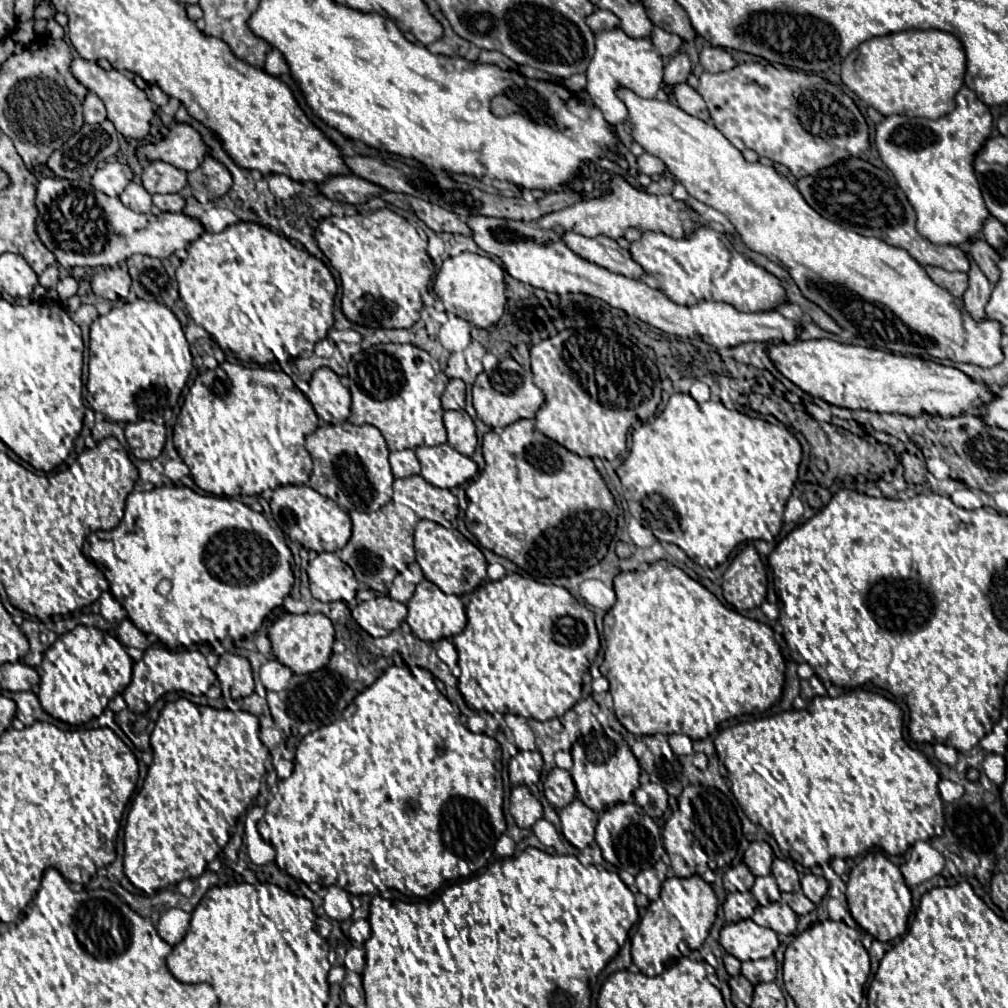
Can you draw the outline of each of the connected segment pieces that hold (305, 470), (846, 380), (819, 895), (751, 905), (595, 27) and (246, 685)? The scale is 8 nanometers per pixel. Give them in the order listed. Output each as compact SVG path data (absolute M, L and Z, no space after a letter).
M223 362L193 382L173 442L201 490L237 498L285 484L307 484L313 460L305 450L305 436L317 428L313 406L285 372Z
M797 340L797 344L769 344L767 356L773 366L803 392L849 410L899 412L919 416L921 412L959 416L965 410L977 410L993 396L985 384L973 382L957 368L941 366L933 360L895 356L877 348L847 346L835 340Z
M805 874L801 880L801 886L803 886L803 894L815 904L819 904L823 900L823 896L827 894L827 888L829 888L829 884L823 876L813 876L813 874Z
M751 891L728 893L723 903L723 910L727 923L751 918L757 907L757 902Z
M597 8L589 18L587 18L587 26L593 30L593 32L601 32L601 30L613 30L613 28L619 28L619 20L617 16L613 16L613 12L605 12L601 8Z
M223 654L219 658L219 664L215 666L215 674L223 696L229 695L233 700L239 700L253 694L251 664L247 658L235 654Z

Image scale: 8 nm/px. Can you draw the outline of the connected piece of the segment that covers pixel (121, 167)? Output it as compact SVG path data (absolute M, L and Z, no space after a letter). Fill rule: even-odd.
M109 162L105 164L105 168L97 170L93 174L93 186L101 192L105 192L107 196L121 194L125 190L125 186L133 180L133 172L127 164L119 164L119 162Z

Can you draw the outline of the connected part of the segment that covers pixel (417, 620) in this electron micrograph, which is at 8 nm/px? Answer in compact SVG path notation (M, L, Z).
M423 580L417 584L417 590L413 594L413 598L407 602L409 614L407 614L407 624L411 626L413 634L419 640L425 642L439 642L443 638L451 638L459 632L463 632L465 624L467 624L467 616L465 616L465 606L461 602L459 596L449 596L445 592L441 592L433 582Z

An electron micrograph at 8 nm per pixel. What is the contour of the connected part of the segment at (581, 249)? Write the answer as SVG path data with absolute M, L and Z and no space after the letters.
M569 232L563 236L567 246L579 254L581 258L599 264L611 272L629 276L633 280L639 280L645 272L641 272L641 266L629 256L629 250L621 248L615 240L607 236L597 236L597 238L585 238L581 234Z

